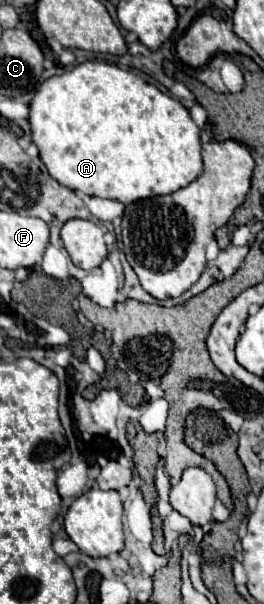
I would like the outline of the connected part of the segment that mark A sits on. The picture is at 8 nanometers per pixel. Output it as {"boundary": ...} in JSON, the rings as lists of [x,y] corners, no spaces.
{"boundary":[[[86,61],[80,63],[68,71],[64,71],[62,75],[50,77],[48,81],[42,83],[42,87],[38,89],[38,93],[34,95],[32,103],[30,103],[30,125],[32,125],[32,141],[34,145],[40,149],[40,159],[44,161],[48,173],[62,183],[64,187],[70,187],[72,191],[82,191],[86,195],[96,195],[96,197],[106,197],[106,199],[116,199],[120,203],[134,203],[146,197],[154,197],[154,195],[170,195],[186,185],[190,185],[200,173],[202,173],[202,157],[200,157],[200,129],[188,109],[178,101],[168,97],[166,93],[162,93],[158,87],[146,83],[140,75],[132,73],[132,71],[124,71],[116,65],[110,63],[98,63],[98,61]]]}

